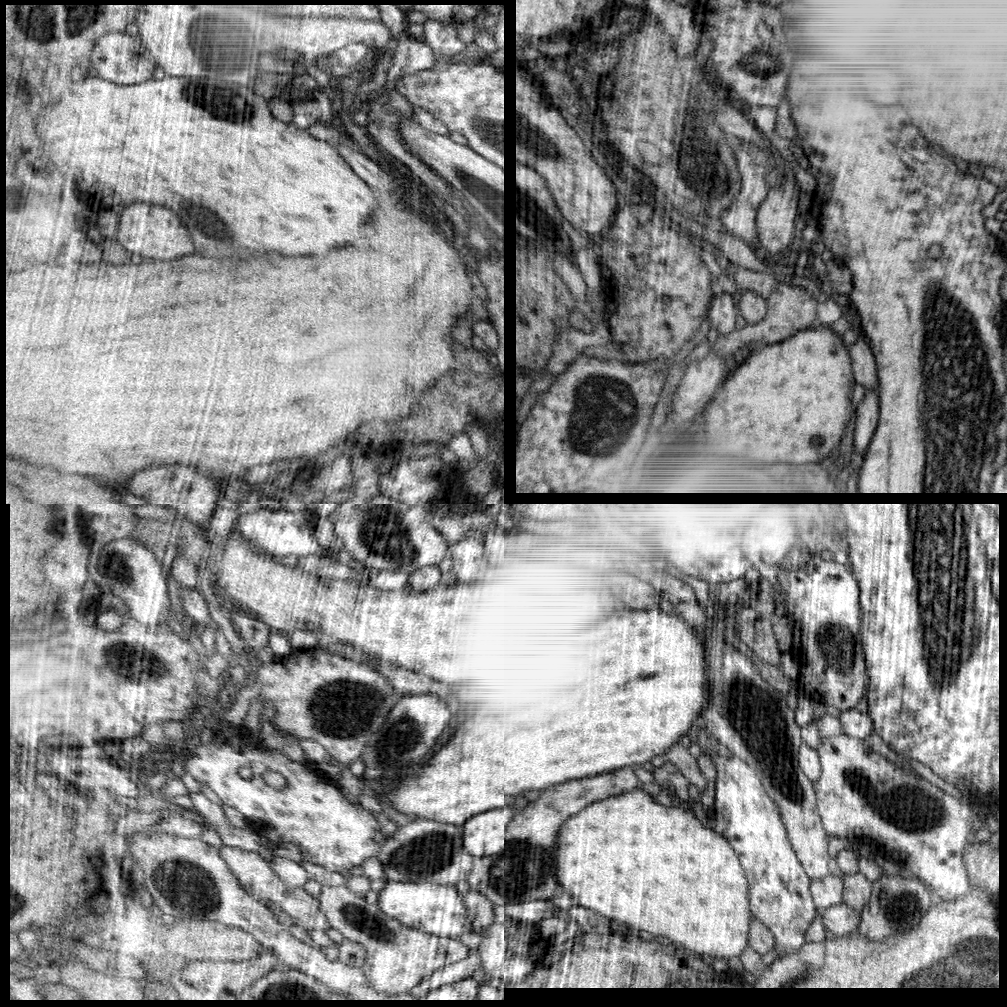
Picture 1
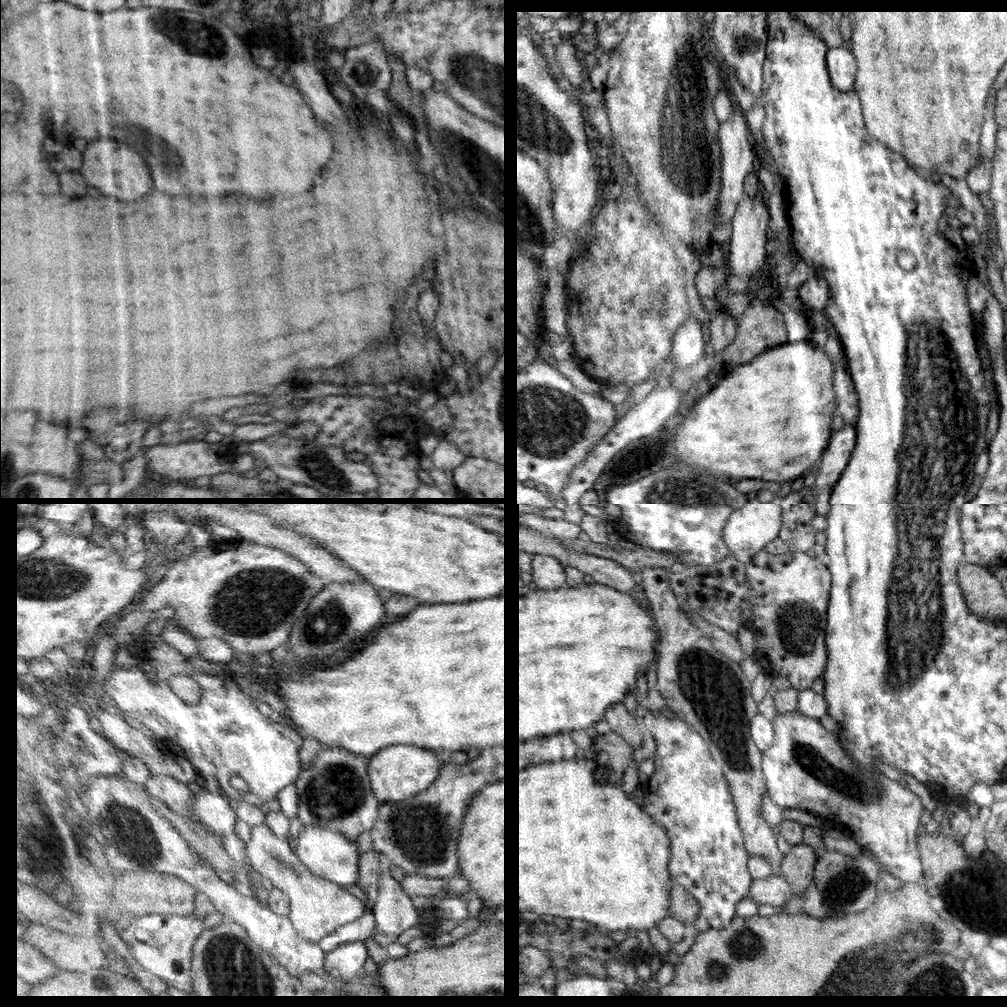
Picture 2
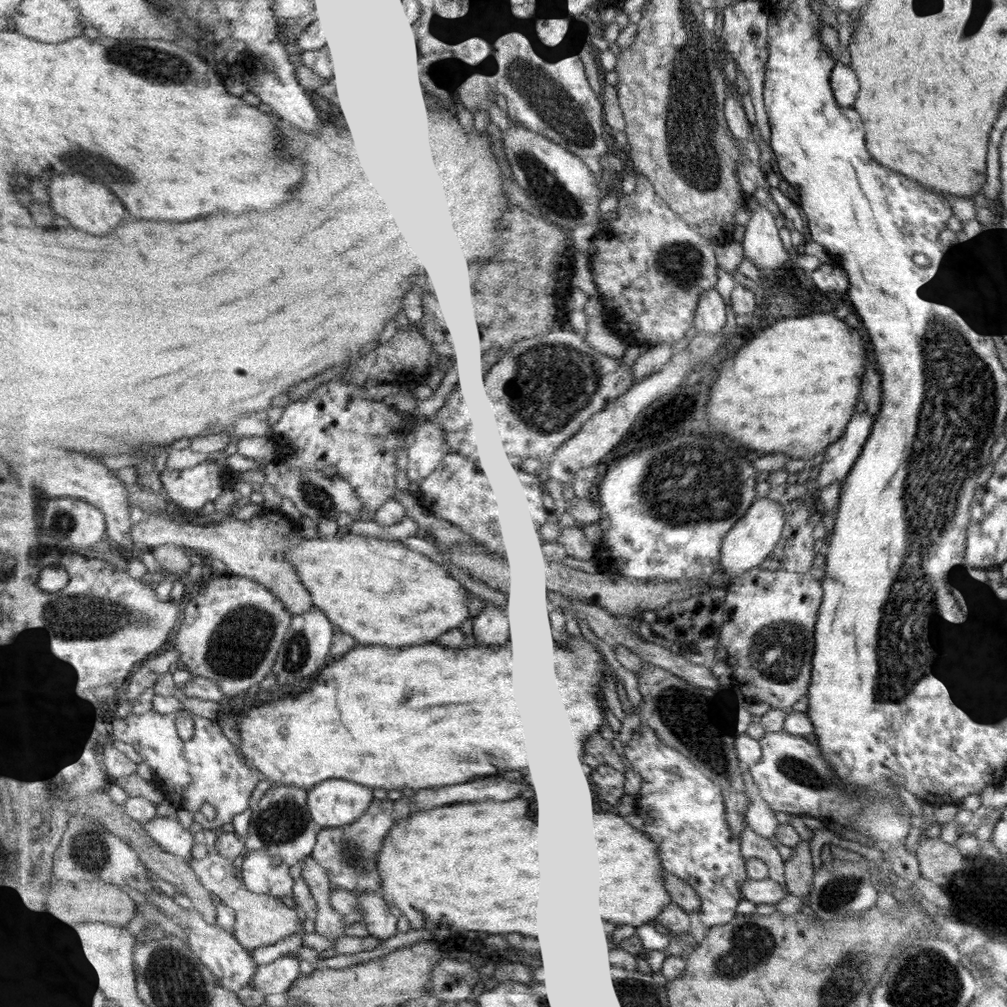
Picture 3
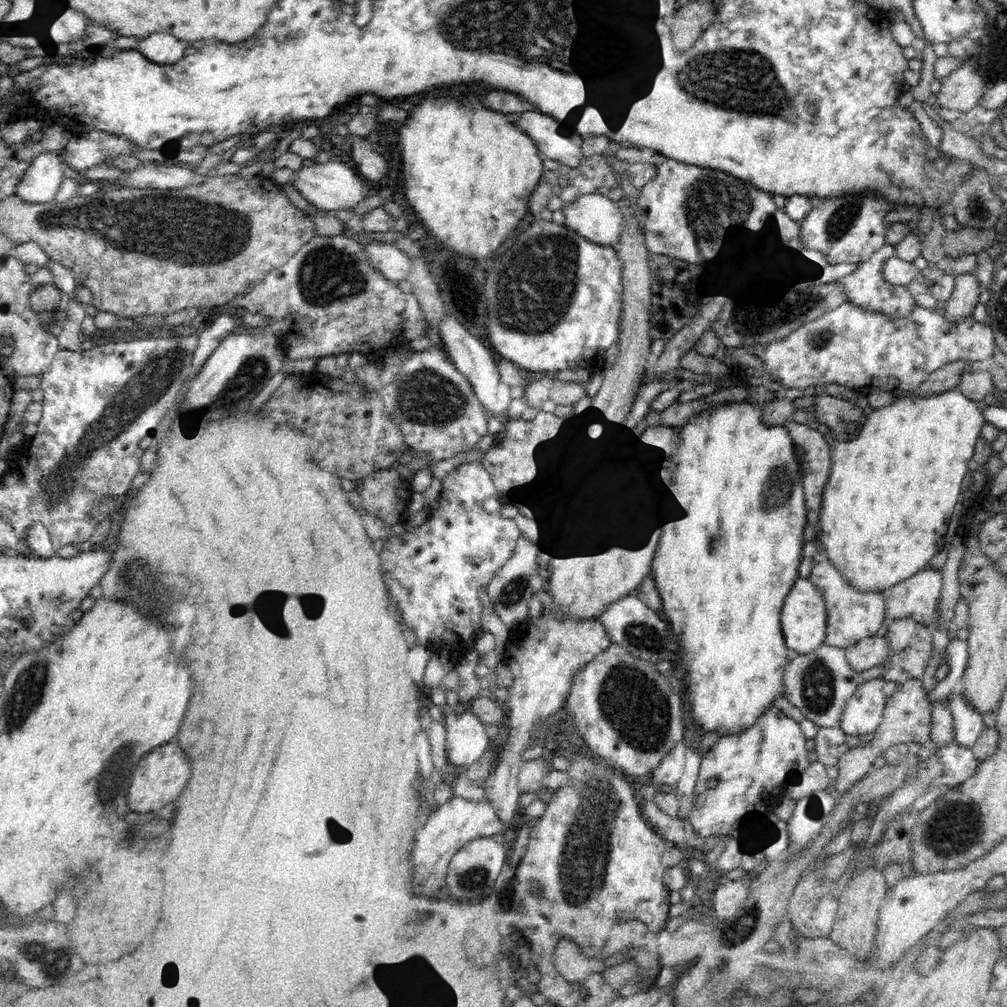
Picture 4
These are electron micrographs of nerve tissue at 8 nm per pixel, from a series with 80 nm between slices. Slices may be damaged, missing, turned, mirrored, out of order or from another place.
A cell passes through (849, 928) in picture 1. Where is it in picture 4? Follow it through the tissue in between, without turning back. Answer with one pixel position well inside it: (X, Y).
(961, 305)

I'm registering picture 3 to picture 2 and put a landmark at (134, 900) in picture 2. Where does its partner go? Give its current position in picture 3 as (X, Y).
(77, 910)

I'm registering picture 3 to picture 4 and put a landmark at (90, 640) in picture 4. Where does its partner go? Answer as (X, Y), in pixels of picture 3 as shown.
(209, 110)

